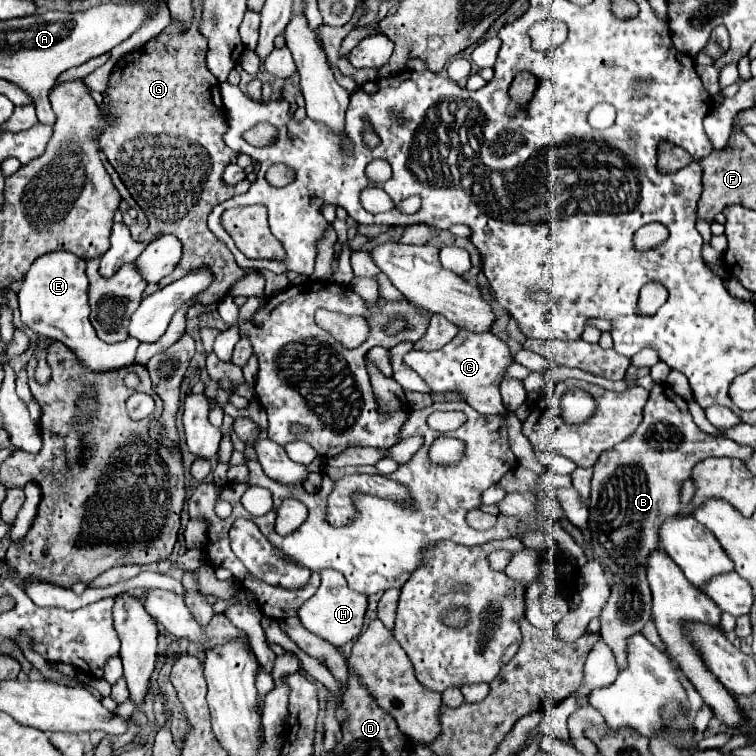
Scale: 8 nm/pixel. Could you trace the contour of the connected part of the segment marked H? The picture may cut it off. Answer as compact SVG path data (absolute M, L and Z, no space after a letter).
M322 570L322 584L316 592L316 598L310 598L300 610L298 610L298 618L304 624L304 628L312 634L318 634L320 638L324 638L326 642L330 642L332 646L340 648L346 642L358 638L358 634L362 632L364 626L364 616L366 616L366 608L368 608L368 596L354 592L348 588L344 576L336 570Z

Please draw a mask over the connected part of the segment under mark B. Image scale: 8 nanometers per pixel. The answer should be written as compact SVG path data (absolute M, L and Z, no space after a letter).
M654 384L650 390L650 398L644 406L644 420L634 430L630 438L616 444L614 448L602 452L598 462L594 464L592 478L592 494L590 494L590 538L594 546L594 558L612 572L612 594L606 606L600 612L600 636L610 646L616 656L618 670L626 668L626 640L638 632L642 632L644 624L652 618L652 596L646 580L646 560L660 546L658 544L658 524L664 518L676 516L680 512L680 484L690 478L692 468L710 456L728 456L746 460L752 454L748 446L738 446L730 438L714 438L698 430L694 424L686 400L680 398L670 386Z

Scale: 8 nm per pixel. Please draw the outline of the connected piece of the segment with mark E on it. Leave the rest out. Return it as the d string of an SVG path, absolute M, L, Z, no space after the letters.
M50 252L40 256L24 274L24 282L18 290L22 322L38 336L52 338L68 346L80 364L92 372L108 372L130 366L134 364L136 348L140 342L136 342L136 338L127 338L122 342L107 344L96 336L88 320L88 278L84 268L86 262L72 252Z

